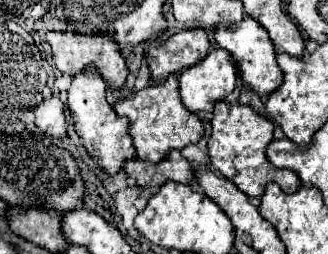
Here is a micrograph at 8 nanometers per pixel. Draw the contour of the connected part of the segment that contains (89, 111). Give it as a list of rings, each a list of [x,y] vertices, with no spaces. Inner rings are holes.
[[[87,66],[71,78],[71,88],[67,92],[69,94],[67,106],[73,114],[75,130],[81,136],[87,152],[97,160],[97,164],[107,174],[117,174],[123,168],[125,160],[135,158],[135,150],[133,150],[133,142],[127,130],[127,120],[125,116],[117,116],[117,112],[105,98],[105,90],[107,90],[107,84],[101,80],[101,74],[97,72],[97,68]]]

